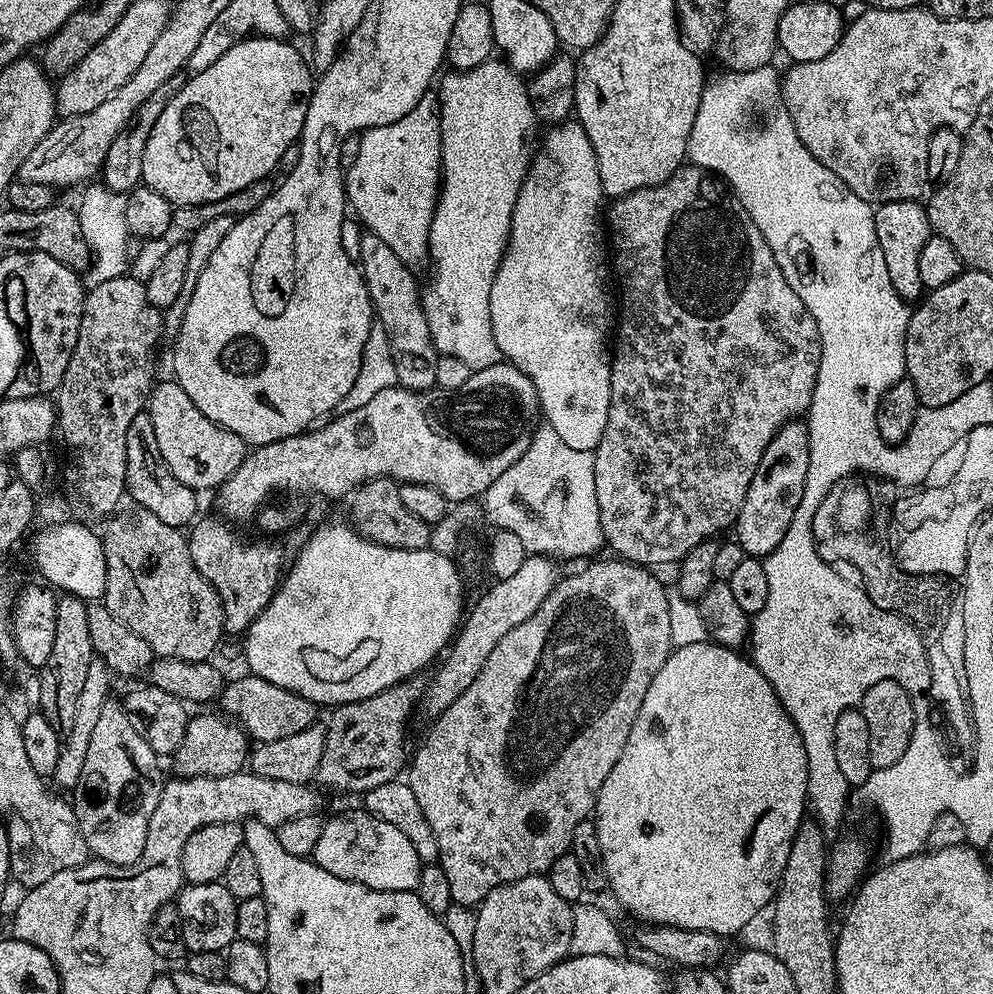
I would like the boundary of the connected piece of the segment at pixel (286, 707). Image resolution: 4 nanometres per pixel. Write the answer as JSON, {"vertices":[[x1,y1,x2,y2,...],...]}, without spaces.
{"vertices":[[243,674,237,680,229,679,224,691,218,697,227,715,239,724,253,741,265,744,278,742,282,738,290,738,290,734,298,734,298,730,306,730,317,723,317,705,310,703,296,692,286,690,282,686,274,686,274,682,266,682,266,678]]}

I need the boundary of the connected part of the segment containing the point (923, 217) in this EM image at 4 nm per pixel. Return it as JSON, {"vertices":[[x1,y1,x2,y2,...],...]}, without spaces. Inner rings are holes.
{"vertices":[[920,200,886,202,875,209,874,226,882,258,886,258,886,271,890,274,890,282,894,282,894,290,905,302,919,301,925,286,922,278,918,278,918,254,922,254,922,246,926,246,928,237,933,235,927,207]]}

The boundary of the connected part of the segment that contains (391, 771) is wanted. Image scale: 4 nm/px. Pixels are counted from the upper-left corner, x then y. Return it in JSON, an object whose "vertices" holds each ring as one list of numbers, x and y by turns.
{"vertices":[[417,674,370,698,335,705,326,723,322,762,314,777,315,783,321,789,363,794,374,786,382,786,382,782,397,779,410,760,408,723,412,720,412,711,415,708,417,711,424,699,425,687,425,677]]}

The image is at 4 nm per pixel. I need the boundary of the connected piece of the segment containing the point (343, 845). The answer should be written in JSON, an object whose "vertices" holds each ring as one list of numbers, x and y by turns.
{"vertices":[[363,810,325,819,310,858,338,878,387,892,415,892,422,867,418,853,410,846,410,838,406,838,402,830]]}

